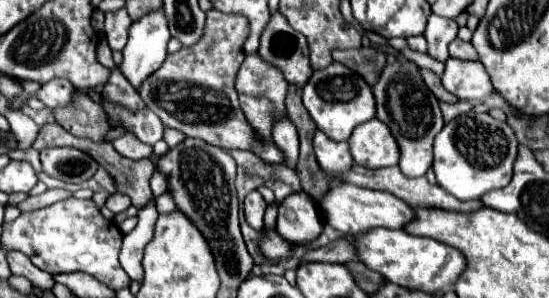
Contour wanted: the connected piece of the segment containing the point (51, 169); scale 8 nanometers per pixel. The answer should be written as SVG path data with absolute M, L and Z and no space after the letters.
M72 147L44 149L40 151L40 161L42 161L42 171L46 175L62 179L66 183L78 183L78 185L82 181L88 181L98 169L92 157Z

